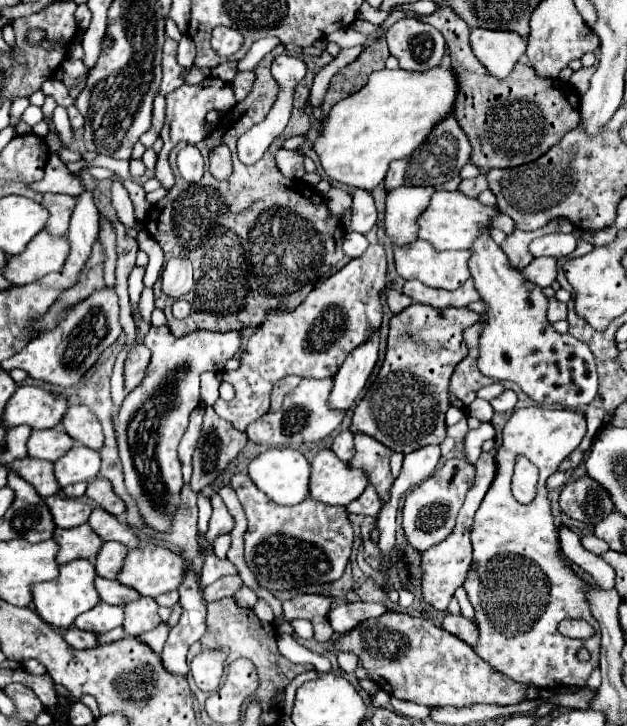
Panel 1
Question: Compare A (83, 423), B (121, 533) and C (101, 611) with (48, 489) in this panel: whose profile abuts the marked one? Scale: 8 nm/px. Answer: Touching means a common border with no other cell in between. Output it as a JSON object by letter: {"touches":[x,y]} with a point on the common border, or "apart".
{"A":"apart","B":"apart","C":"apart"}

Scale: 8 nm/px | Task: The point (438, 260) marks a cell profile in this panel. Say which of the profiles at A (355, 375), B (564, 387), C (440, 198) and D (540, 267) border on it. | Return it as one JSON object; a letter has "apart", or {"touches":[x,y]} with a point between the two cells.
{"A":"apart","B":{"touches":[467,264]},"C":{"touches":[442,250]},"D":"apart"}

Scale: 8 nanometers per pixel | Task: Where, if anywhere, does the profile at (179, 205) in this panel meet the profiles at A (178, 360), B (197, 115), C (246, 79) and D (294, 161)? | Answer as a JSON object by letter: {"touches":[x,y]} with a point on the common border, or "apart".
{"A":{"touches":[216,330]},"B":{"touches":[174,184]},"C":{"touches":[250,88]},"D":{"touches":[281,171]}}

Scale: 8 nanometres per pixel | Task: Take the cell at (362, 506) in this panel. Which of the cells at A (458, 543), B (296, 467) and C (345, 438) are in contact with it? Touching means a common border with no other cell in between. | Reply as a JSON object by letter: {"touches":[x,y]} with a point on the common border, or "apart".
{"A":"apart","B":"apart","C":"apart"}

